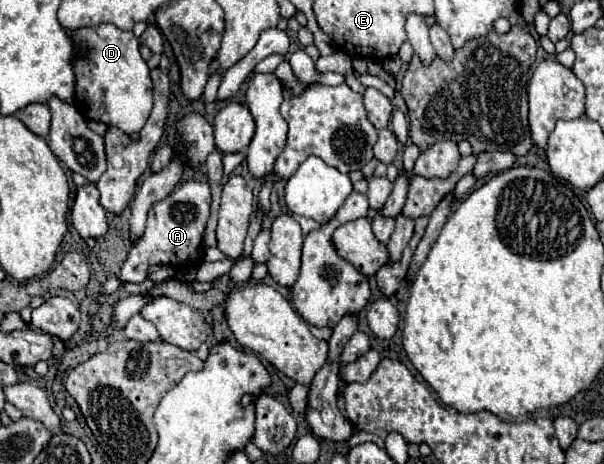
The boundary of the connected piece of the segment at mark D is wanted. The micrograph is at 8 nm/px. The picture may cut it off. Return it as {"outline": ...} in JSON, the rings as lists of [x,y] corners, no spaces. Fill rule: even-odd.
{"outline":[[[111,23],[75,29],[71,35],[77,55],[75,71],[75,107],[89,121],[113,125],[123,133],[139,133],[153,109],[153,85],[149,67],[139,53],[139,39],[131,31],[121,31]]]}

